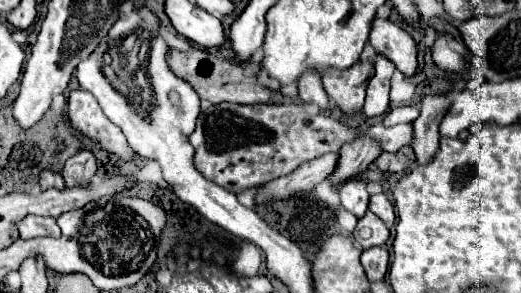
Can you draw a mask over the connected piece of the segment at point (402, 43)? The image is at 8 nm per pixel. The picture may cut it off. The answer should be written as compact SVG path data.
M377 16L371 22L369 44L375 48L375 52L381 52L385 58L389 58L405 76L415 74L417 46L413 38L403 28L395 26L391 20Z

